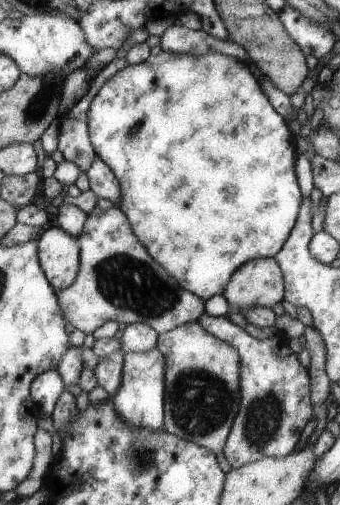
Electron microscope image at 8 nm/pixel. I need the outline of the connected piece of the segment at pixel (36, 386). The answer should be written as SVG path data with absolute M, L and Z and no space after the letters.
M49 369L38 374L30 384L30 397L37 409L51 414L55 402L64 391L64 384L56 369Z

